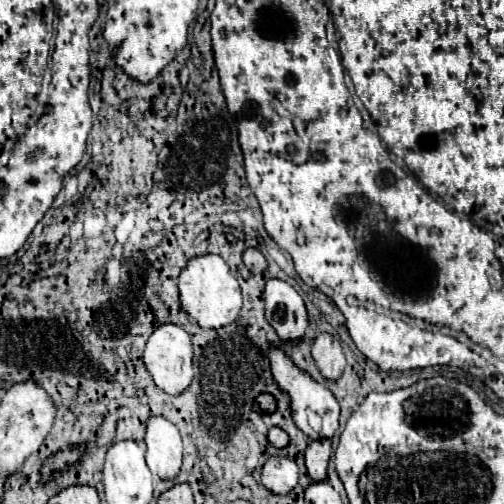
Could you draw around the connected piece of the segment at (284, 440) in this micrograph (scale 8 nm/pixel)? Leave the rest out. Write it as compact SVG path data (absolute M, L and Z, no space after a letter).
M270 428L268 440L270 440L270 444L276 446L276 448L284 448L284 446L288 446L288 442L290 442L288 434L286 434L282 428Z

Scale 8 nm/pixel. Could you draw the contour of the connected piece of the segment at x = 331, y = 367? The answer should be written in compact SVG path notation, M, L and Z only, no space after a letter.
M332 334L316 336L312 344L312 358L320 374L328 380L338 380L346 368L346 358L340 342Z

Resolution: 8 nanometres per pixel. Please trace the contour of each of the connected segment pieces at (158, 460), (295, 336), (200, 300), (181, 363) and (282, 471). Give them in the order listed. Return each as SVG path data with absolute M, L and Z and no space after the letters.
M154 416L148 420L146 446L150 472L162 480L174 480L182 466L182 440L178 428L172 422Z
M268 280L264 290L266 320L282 342L298 344L306 336L308 312L302 296L282 280Z
M216 254L192 258L178 278L178 288L182 310L202 328L222 328L226 324L232 324L240 314L242 296L238 280L230 274L226 262Z
M174 324L158 326L146 342L144 364L150 372L150 376L154 378L156 386L160 390L164 390L166 394L178 396L190 386L190 382L192 382L192 358L194 358L194 354L192 354L190 336L180 326L174 326Z
M282 456L270 458L262 470L262 484L270 492L280 494L280 496L292 492L292 488L298 484L298 478L300 478L298 466L292 460L282 458Z

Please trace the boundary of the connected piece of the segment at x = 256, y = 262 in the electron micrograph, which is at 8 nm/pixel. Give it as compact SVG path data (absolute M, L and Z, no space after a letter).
M248 248L248 250L244 252L244 264L246 264L246 268L248 268L252 274L262 274L262 272L268 268L266 258L264 258L262 252L258 252L256 248Z

